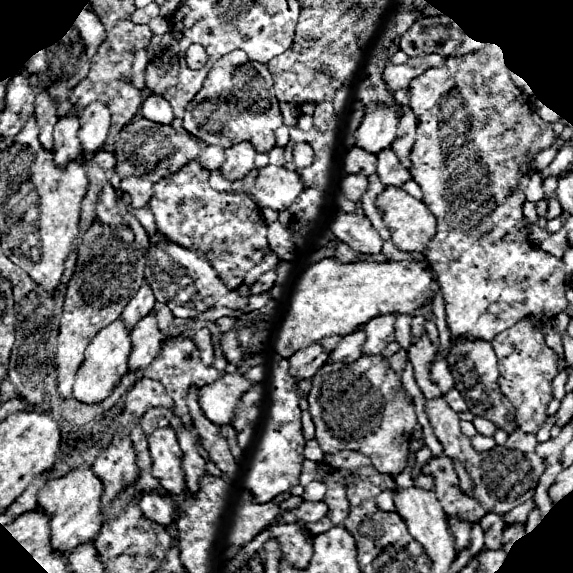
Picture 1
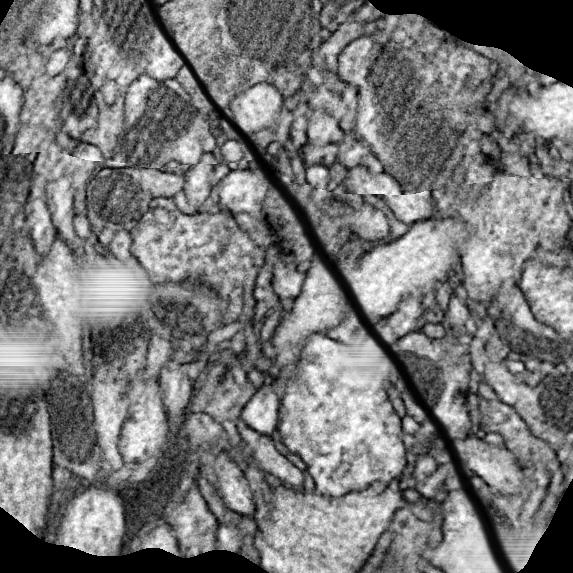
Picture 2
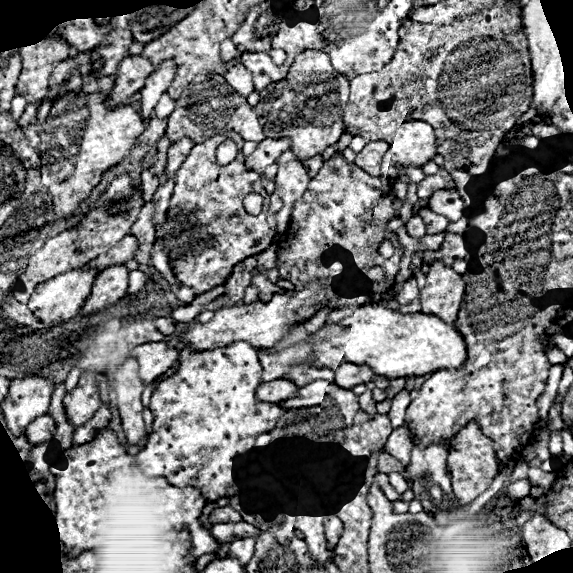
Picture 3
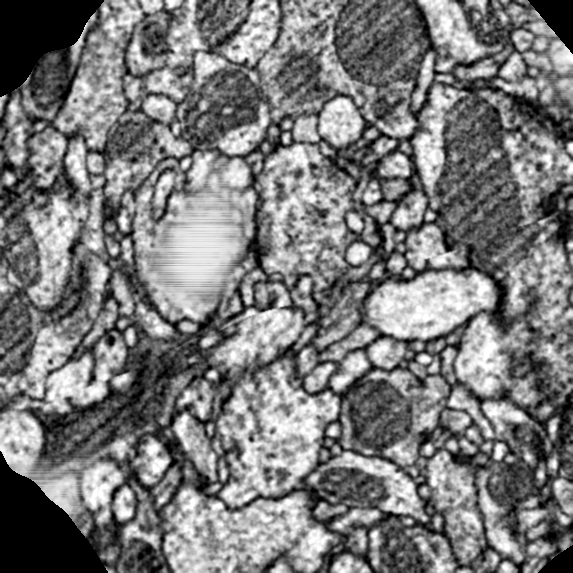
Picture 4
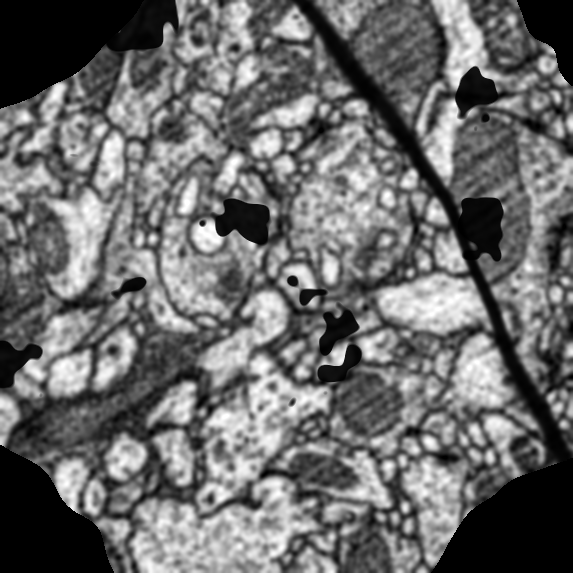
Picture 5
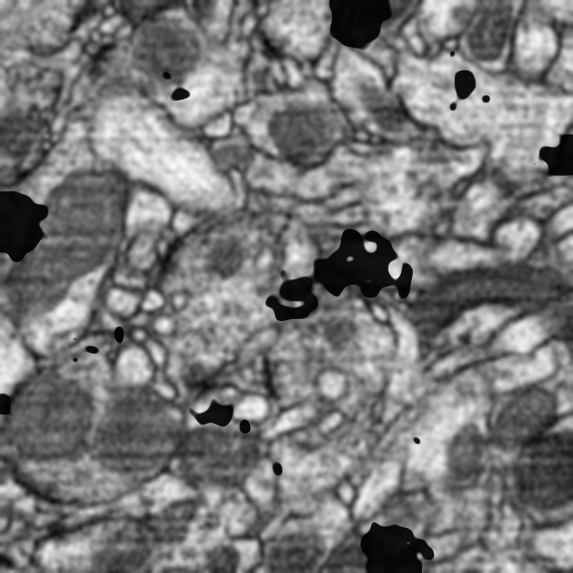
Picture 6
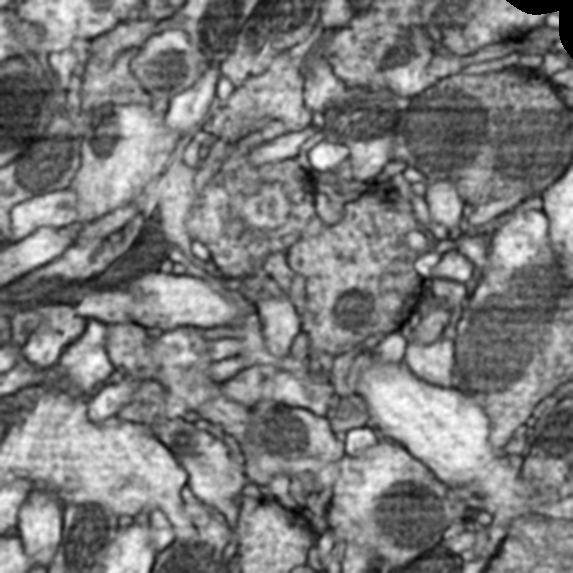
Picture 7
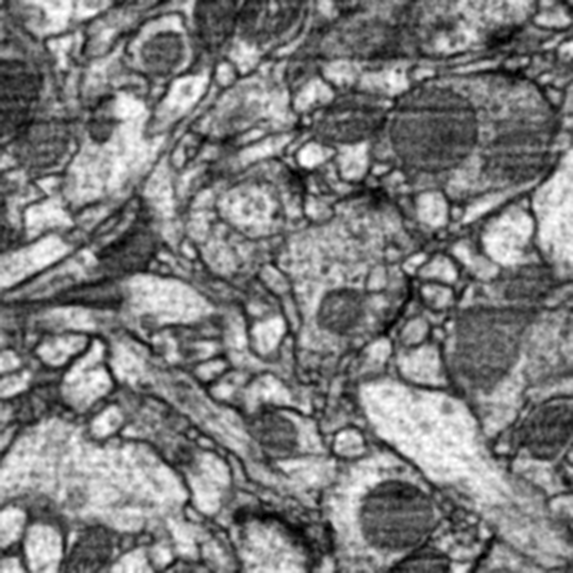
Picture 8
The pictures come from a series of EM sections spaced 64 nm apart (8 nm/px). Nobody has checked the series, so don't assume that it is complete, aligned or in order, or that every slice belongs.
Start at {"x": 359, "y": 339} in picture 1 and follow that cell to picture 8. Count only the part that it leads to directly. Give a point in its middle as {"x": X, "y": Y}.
{"x": 224, "y": 389}

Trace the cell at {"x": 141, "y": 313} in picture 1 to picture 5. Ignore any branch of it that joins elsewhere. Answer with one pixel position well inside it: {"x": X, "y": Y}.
{"x": 118, "y": 309}

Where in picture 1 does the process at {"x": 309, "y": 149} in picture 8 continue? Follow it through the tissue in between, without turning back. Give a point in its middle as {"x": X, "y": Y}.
{"x": 277, "y": 188}

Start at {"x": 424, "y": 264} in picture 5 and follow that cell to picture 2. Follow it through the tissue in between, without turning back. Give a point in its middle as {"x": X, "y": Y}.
{"x": 370, "y": 221}

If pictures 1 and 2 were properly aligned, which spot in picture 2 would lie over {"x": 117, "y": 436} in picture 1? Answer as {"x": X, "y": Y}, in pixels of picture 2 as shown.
{"x": 177, "y": 478}

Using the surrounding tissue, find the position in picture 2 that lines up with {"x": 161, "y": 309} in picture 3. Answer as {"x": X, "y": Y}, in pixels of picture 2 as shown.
{"x": 228, "y": 375}

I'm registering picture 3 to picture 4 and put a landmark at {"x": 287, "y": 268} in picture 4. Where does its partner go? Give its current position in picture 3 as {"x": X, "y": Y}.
{"x": 301, "y": 282}

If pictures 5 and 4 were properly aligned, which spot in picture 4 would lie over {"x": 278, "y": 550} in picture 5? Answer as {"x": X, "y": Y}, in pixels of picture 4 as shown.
{"x": 314, "y": 565}

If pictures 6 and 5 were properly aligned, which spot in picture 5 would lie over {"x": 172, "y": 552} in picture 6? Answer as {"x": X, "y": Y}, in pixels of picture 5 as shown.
{"x": 253, "y": 7}

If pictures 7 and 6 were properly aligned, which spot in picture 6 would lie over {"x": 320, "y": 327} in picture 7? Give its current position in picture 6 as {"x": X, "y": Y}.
{"x": 257, "y": 237}

